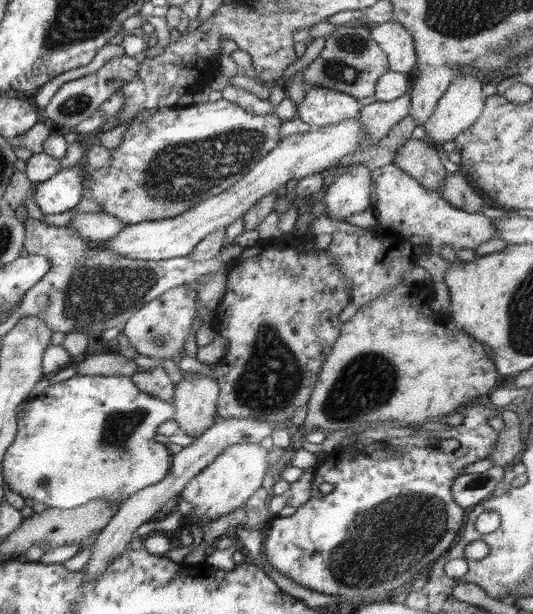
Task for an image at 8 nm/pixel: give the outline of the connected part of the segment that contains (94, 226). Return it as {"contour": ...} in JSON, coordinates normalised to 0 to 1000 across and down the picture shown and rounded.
{"contour":[[[189,344],[144,347],[141,353],[133,353],[124,370],[141,375],[148,388],[163,388],[180,397],[220,384],[235,366],[238,365],[220,358],[216,352]]]}

